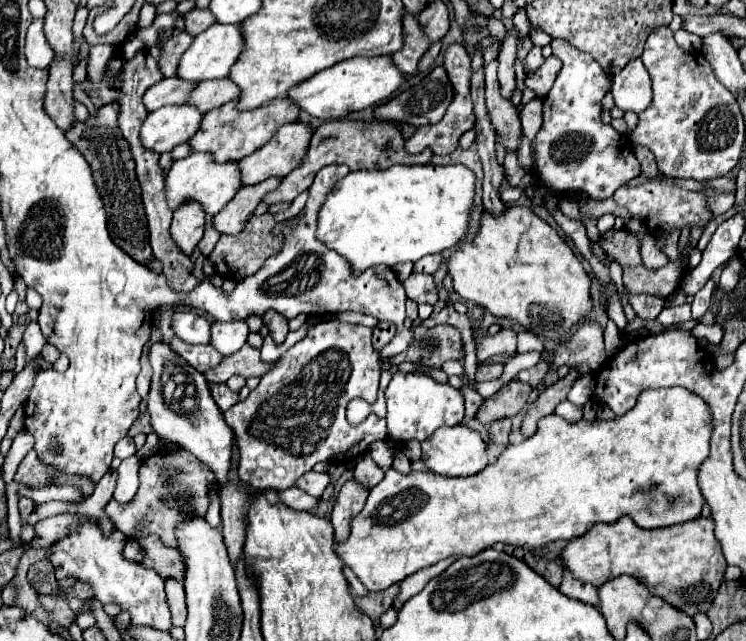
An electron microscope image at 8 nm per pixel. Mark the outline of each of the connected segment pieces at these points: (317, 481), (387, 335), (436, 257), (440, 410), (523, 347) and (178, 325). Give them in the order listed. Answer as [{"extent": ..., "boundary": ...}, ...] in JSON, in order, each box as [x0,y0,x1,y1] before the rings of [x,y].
[{"extent":[294,470,330,498],"boundary":[[[312,470],[312,472],[306,472],[304,476],[300,476],[294,486],[308,492],[314,498],[320,498],[328,484],[330,484],[330,476],[326,472],[314,472]]]},{"extent":[372,322,396,351],"boundary":[[[380,322],[375,328],[373,328],[372,343],[376,351],[382,350],[394,337],[396,328],[392,324],[384,324]]]},{"extent":[414,254,442,274],"boundary":[[[432,254],[432,256],[424,256],[414,264],[414,272],[422,272],[422,274],[434,274],[438,270],[438,266],[442,264],[442,256],[440,254]]]},{"extent":[384,372,464,442],"boundary":[[[398,372],[392,376],[390,384],[384,390],[388,404],[388,438],[396,442],[406,440],[426,440],[440,426],[456,426],[464,418],[464,398],[462,392],[450,384],[436,382],[434,378],[422,372]]]},{"extent":[518,330,545,353],"boundary":[[[520,330],[520,332],[518,332],[518,353],[529,351],[542,353],[544,349],[545,347],[542,338],[536,334],[527,330]]]},{"extent":[172,310,210,344],"boundary":[[[176,310],[172,314],[172,330],[174,336],[188,344],[208,344],[210,322],[204,316],[198,316],[192,310]]]}]

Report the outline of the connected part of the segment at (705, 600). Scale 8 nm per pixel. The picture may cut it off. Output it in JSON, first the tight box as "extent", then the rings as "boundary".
{"extent":[560,516,726,616],"boundary":[[[622,516],[612,526],[594,524],[582,536],[570,540],[560,556],[562,566],[578,580],[600,588],[608,580],[628,574],[642,582],[652,594],[690,616],[696,612],[708,612],[726,570],[726,560],[714,536],[712,518],[700,518],[690,524],[660,530],[644,530],[636,526],[630,516]]]}

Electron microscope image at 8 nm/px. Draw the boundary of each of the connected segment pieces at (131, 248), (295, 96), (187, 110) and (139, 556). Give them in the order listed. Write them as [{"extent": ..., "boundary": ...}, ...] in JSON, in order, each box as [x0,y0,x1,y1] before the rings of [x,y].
[{"extent":[66,102,152,264],"boundary":[[[112,102],[98,110],[96,118],[88,118],[88,122],[76,122],[68,132],[66,138],[80,150],[86,162],[92,168],[100,198],[104,200],[104,208],[108,212],[108,230],[118,248],[130,254],[140,264],[152,262],[152,248],[148,242],[148,224],[144,216],[144,206],[140,198],[140,186],[134,172],[134,160],[128,142],[122,138],[118,128],[118,104]]]},{"extent":[288,56,404,120],"boundary":[[[390,56],[378,58],[352,58],[334,64],[332,68],[324,68],[316,72],[316,76],[296,84],[288,90],[288,98],[304,112],[318,120],[334,120],[348,116],[350,112],[364,110],[386,100],[392,92],[396,92],[404,84],[404,76],[394,68]]]},{"extent":[140,104,202,152],"boundary":[[[188,104],[164,106],[146,116],[140,130],[140,142],[150,152],[170,152],[174,146],[188,142],[196,134],[200,120],[202,114]]]},{"extent":[124,538,144,562],"boundary":[[[134,538],[126,544],[126,548],[124,548],[124,556],[128,556],[130,560],[136,560],[136,562],[144,560],[144,552],[142,552],[142,548],[138,546],[138,542],[136,542]]]}]

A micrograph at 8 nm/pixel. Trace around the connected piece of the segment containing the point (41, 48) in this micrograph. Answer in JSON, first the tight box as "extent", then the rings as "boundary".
{"extent":[26,20,54,68],"boundary":[[[32,20],[26,34],[26,58],[34,68],[46,68],[54,60],[54,52],[44,36],[44,20]]]}

